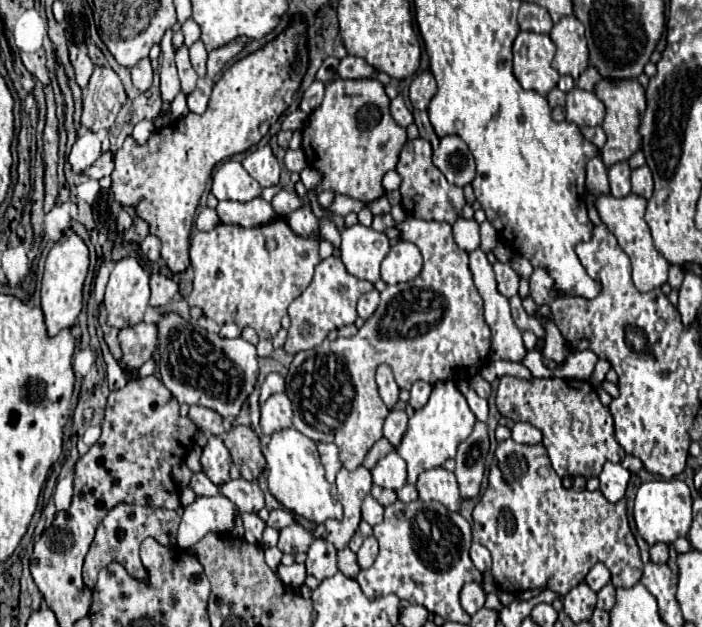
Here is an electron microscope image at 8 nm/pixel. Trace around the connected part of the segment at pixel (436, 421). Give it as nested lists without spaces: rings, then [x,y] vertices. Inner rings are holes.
[[[452,381],[436,383],[428,403],[410,417],[408,429],[406,429],[400,445],[396,447],[396,453],[408,465],[408,483],[416,483],[416,479],[422,471],[440,467],[446,459],[454,457],[458,445],[472,433],[474,423],[476,423],[476,417],[470,411],[464,395],[456,389],[456,385]]]

